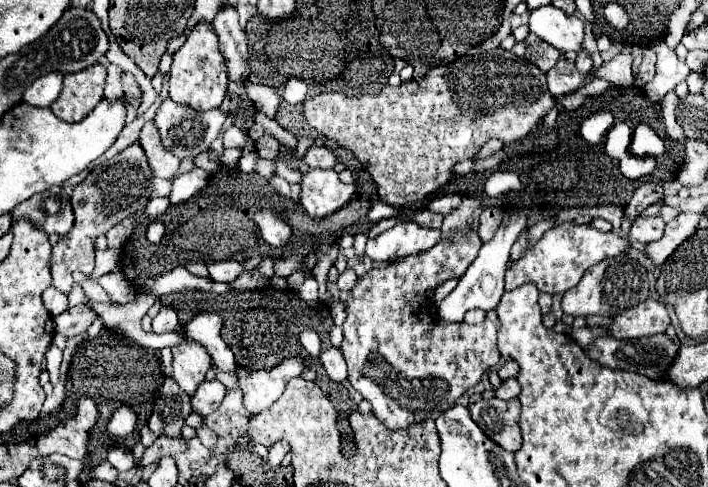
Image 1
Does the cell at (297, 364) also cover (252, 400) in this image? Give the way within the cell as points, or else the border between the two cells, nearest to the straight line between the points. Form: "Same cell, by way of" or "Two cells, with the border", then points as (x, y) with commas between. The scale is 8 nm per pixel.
Same cell, by way of (277, 383)

